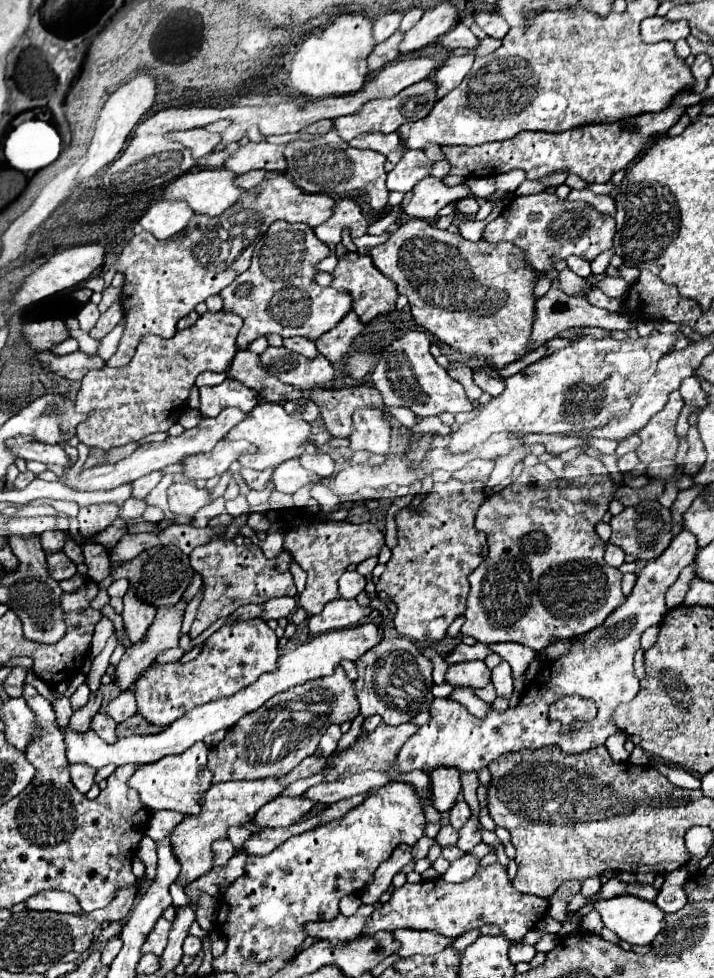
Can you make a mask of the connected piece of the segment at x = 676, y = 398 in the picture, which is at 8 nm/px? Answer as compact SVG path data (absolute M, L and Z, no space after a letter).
M678 390L670 392L666 406L652 416L652 420L638 432L642 444L638 446L636 454L640 462L648 464L654 460L674 460L678 448L676 436L676 420L678 412L682 410L684 400Z

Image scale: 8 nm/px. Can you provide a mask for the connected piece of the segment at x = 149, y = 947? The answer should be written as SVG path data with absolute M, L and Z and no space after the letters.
M160 918L154 926L154 930L148 934L148 940L144 944L144 950L142 954L156 954L160 956L166 948L166 942L168 942L168 932L172 928L172 922L168 922L166 918Z

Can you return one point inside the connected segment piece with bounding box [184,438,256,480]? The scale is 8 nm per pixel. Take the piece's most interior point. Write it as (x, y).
(213, 463)

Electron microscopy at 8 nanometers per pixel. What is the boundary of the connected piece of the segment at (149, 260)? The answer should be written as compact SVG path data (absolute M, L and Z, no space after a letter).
M284 174L268 178L258 186L262 190L256 198L236 202L236 206L220 214L220 218L204 218L196 214L180 238L156 240L152 234L142 232L126 244L118 260L118 272L126 278L120 296L126 330L116 354L106 362L108 366L118 368L128 364L146 334L172 338L180 318L188 316L196 304L204 302L208 296L218 294L250 266L256 240L266 234L274 220L304 222L316 228L332 216L332 208L336 204L328 194L302 192Z

